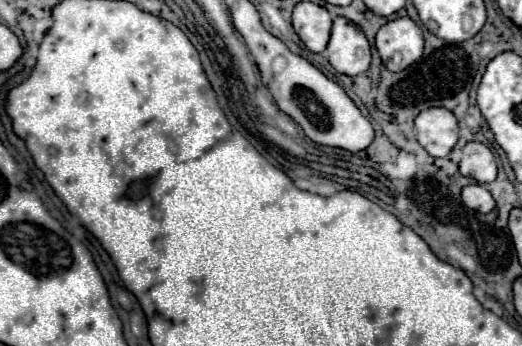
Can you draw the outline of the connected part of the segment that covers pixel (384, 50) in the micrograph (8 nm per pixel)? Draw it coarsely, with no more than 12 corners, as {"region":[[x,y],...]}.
{"region":[[410,17],[376,33],[376,49],[390,71],[422,57],[422,29]]}

